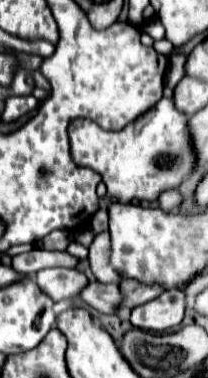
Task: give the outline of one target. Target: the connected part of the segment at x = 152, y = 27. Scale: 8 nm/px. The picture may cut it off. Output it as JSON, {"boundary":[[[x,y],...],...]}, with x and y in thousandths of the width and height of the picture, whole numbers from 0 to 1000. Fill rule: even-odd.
{"boundary":[[[731,45],[731,50],[692,56],[683,82],[712,87],[731,103],[788,103],[788,71],[779,71],[779,61],[760,61],[760,45]]]}

